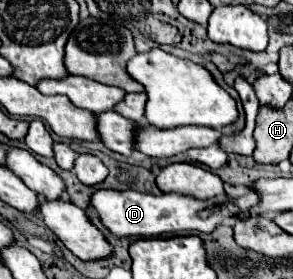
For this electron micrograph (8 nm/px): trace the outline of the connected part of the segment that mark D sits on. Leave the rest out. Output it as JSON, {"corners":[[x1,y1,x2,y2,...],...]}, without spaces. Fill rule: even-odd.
{"corners":[[98,190,92,196,92,208,100,214,102,222,108,226,108,230,116,236,134,236,134,238,152,238,152,236,160,236,160,234,174,234,174,232,190,232,190,230,198,230,198,232,214,232,216,226,220,226,226,218,234,218,240,212,248,212,250,206,254,206,258,202,258,196,254,192,244,194,236,200,236,204,232,202,232,196,224,194,218,198,208,198,208,200,198,200,194,196,182,196,182,194,144,194,144,192,136,192,136,190,124,190,124,192,116,192,116,190],[208,210,210,214,206,218,200,216,200,212]]}

